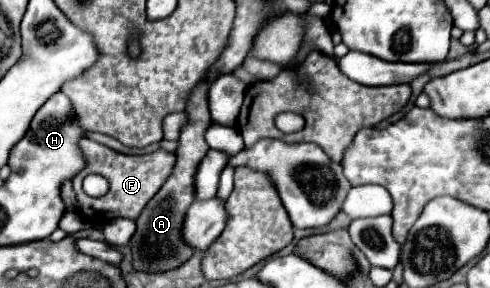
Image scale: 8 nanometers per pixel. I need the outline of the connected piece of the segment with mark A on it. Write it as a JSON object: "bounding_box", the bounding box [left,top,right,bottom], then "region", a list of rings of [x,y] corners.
{"bounding_box":[130,70,214,272],"region":[[[212,70],[208,72],[206,80],[200,82],[194,92],[190,94],[186,114],[188,114],[188,124],[184,126],[180,134],[180,146],[176,150],[176,166],[164,186],[158,190],[158,194],[146,204],[142,214],[134,220],[136,222],[136,232],[130,238],[130,248],[132,248],[132,266],[140,272],[166,272],[170,268],[182,266],[192,254],[194,248],[188,246],[182,238],[182,224],[186,210],[194,202],[194,172],[198,170],[198,164],[202,156],[208,152],[208,144],[204,140],[204,132],[210,126],[210,112],[208,112],[208,84],[214,80]]]}

